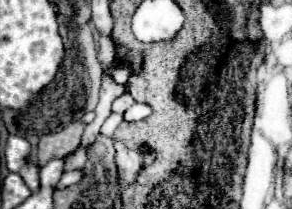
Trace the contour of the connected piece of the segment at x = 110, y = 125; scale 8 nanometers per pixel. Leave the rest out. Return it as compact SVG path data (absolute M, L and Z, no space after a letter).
M111 113L103 123L100 133L112 137L118 125L123 121L123 114Z

